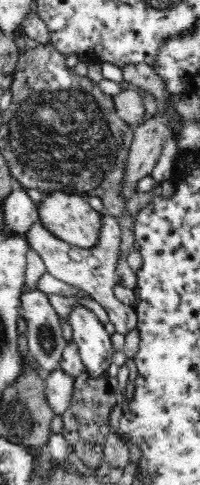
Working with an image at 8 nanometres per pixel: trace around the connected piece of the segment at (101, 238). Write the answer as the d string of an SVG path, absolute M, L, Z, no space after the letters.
M105 210L100 215L103 216L100 220L100 235L98 235L98 241L94 243L94 247L90 247L90 249L63 242L46 230L40 224L40 221L34 222L24 236L27 238L30 247L36 253L39 253L43 259L47 271L64 283L76 285L80 290L98 301L107 311L109 321L115 327L115 332L125 337L132 329L136 328L137 311L134 307L118 301L113 294L115 281L118 279L116 264L121 256L120 239L122 239L122 233L118 221L113 215L110 215Z

